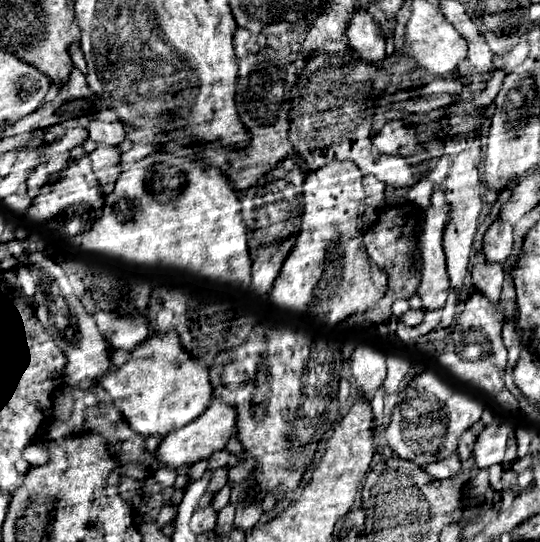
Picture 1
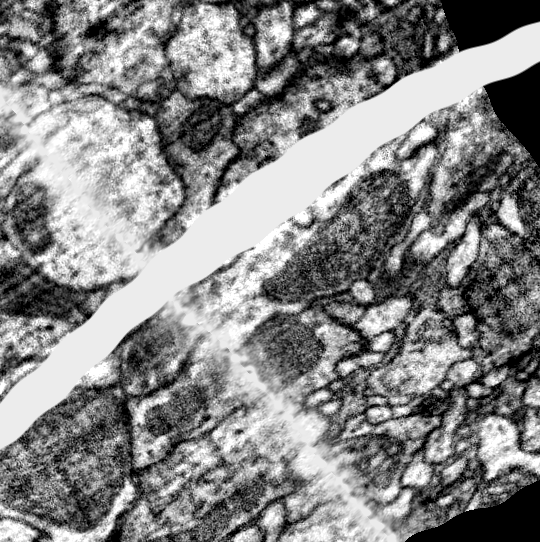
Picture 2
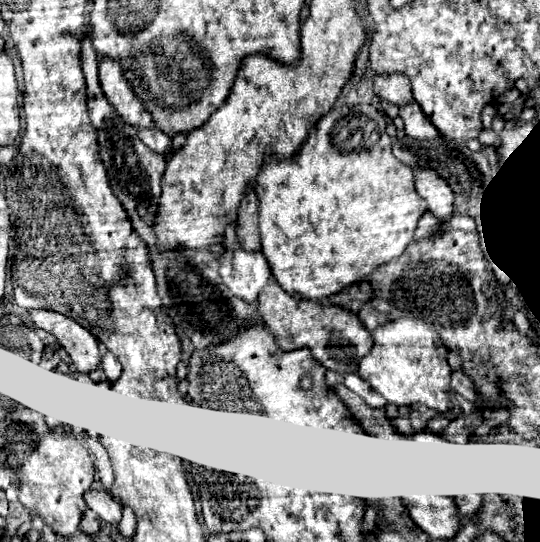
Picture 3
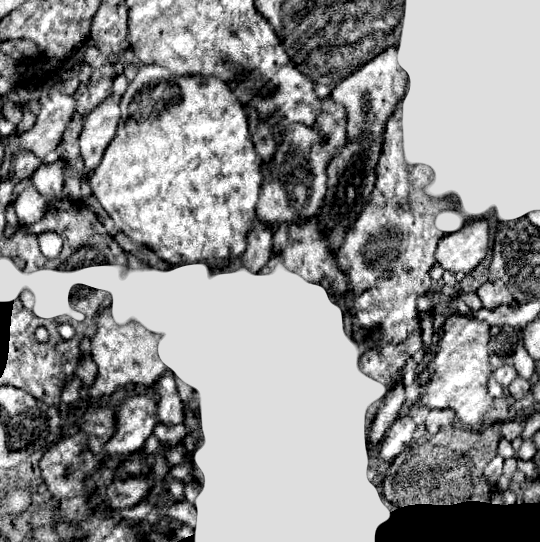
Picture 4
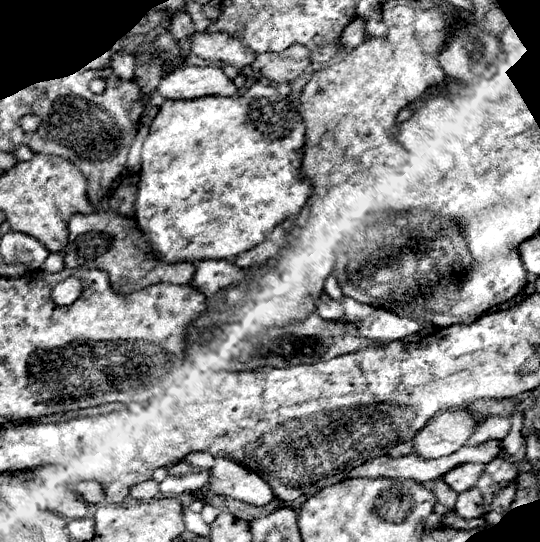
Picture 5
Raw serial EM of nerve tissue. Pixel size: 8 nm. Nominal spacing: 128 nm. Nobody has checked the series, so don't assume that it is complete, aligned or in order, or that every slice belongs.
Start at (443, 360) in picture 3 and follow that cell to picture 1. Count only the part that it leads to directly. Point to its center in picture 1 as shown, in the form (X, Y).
(154, 386)

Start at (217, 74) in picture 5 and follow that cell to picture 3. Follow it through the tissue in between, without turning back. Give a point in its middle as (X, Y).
(441, 199)

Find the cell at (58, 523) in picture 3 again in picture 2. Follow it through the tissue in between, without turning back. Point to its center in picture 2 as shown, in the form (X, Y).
(431, 347)

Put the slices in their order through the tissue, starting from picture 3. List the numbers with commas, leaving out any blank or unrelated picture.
3, 5, 4, 2, 1

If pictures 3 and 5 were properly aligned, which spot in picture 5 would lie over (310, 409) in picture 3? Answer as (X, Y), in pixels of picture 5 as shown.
(43, 301)

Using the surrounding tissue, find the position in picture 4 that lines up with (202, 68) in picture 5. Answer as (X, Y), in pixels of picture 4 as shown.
(78, 141)

